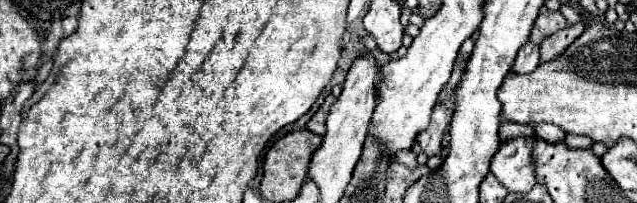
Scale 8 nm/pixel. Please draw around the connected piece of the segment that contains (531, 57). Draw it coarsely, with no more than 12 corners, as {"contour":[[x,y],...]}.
{"contour":[[525,42],[517,52],[513,72],[533,72],[539,64],[539,46]]}

